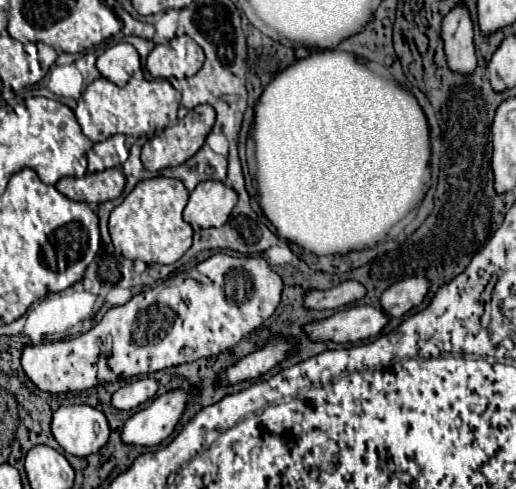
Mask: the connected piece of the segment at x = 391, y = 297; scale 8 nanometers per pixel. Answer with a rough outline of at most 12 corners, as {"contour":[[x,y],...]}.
{"contour":[[425,277],[393,283],[379,299],[389,317],[417,307],[429,289]]}

